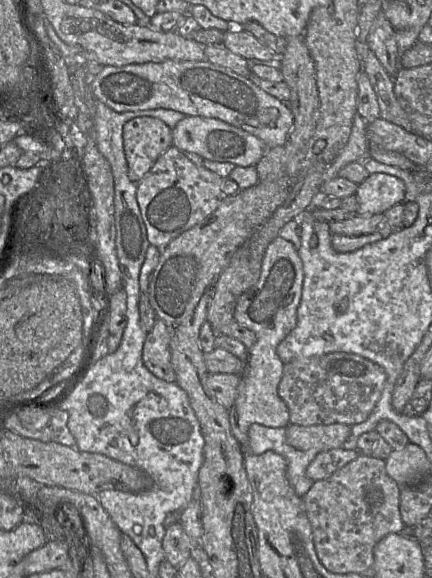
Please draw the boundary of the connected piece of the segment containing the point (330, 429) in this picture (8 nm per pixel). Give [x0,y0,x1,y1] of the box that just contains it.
[285,424,351,452]

